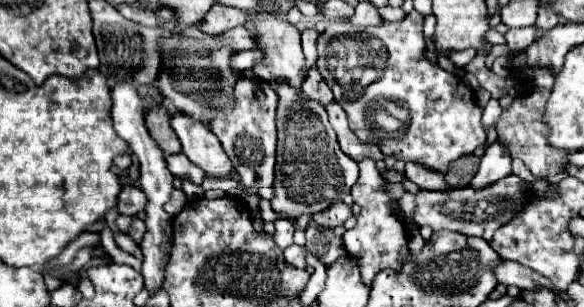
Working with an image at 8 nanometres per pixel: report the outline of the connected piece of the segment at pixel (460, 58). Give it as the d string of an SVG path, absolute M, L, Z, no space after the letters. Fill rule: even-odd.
M469 48L459 52L451 52L448 58L458 67L465 67L472 58L476 55L476 50Z

